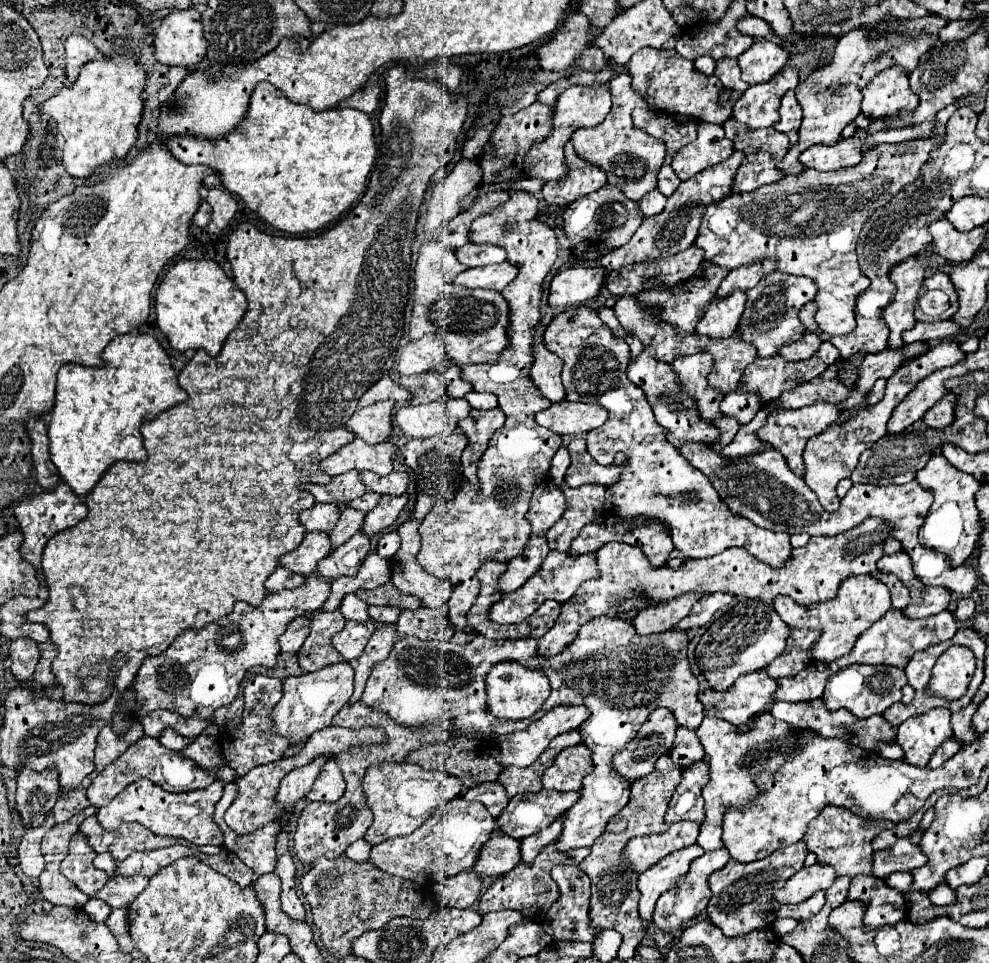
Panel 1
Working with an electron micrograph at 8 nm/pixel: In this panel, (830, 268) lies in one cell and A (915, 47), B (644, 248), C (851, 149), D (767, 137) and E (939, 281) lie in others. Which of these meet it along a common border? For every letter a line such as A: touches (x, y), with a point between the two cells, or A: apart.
A: touches (795, 174)
B: touches (702, 215)
C: touches (837, 168)
D: touches (758, 187)
E: apart

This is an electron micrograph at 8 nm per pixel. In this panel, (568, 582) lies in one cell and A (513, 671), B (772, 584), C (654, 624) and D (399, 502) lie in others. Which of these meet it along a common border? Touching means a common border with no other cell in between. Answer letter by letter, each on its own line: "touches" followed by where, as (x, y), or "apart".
A: apart
B: touches (587, 580)
C: apart
D: apart

